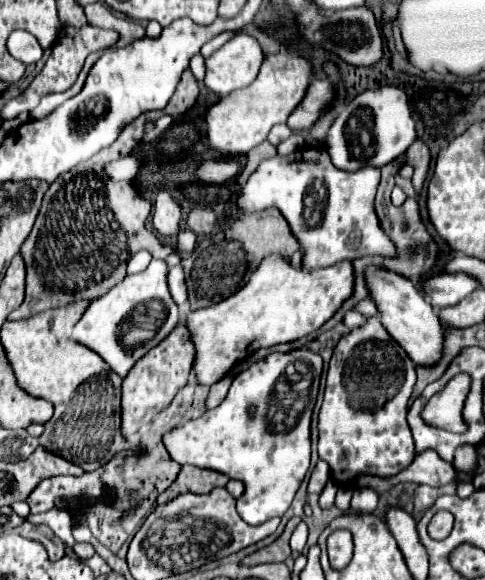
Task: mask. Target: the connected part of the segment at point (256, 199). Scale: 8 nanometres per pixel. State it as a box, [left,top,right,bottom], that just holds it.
[236,147,396,271]

